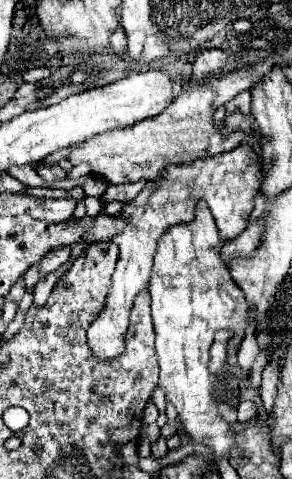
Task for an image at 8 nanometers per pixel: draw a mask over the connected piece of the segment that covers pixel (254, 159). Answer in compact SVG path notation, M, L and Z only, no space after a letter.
M241 143L233 151L225 155L215 155L211 159L199 159L191 165L179 165L169 169L167 175L159 177L153 183L147 183L145 189L133 199L127 201L123 211L117 217L125 219L125 227L111 241L119 245L119 261L117 269L111 277L111 291L107 295L105 311L95 319L95 323L87 329L89 345L97 359L115 359L123 351L123 335L127 331L129 313L133 307L133 299L139 291L149 287L149 273L155 255L155 247L159 237L167 231L167 227L185 223L193 219L193 211L199 199L207 201L211 213L215 215L219 233L223 241L231 241L245 227L249 213L253 211L253 199L261 191L261 181L265 177L261 153L253 151L251 145Z

